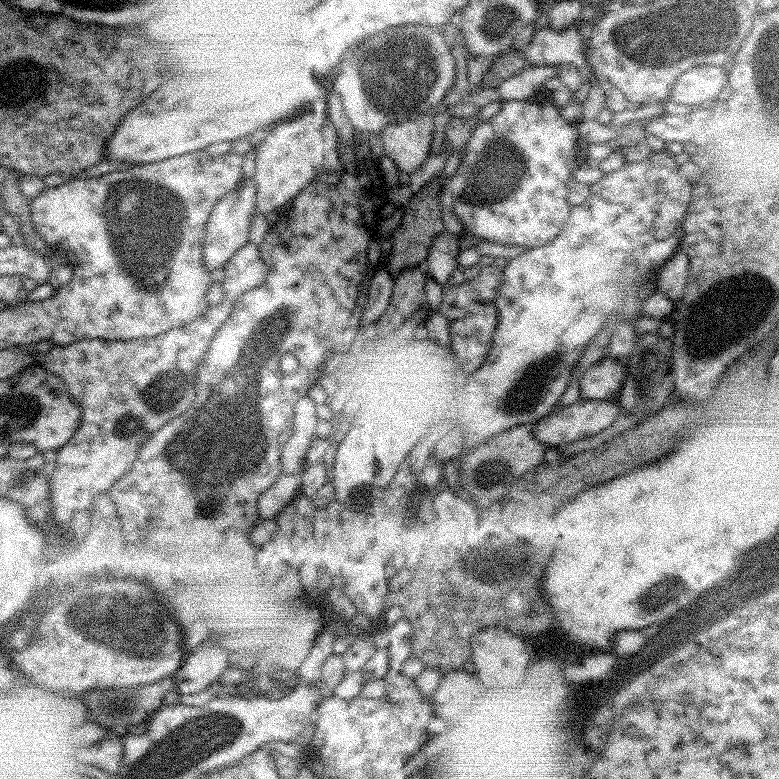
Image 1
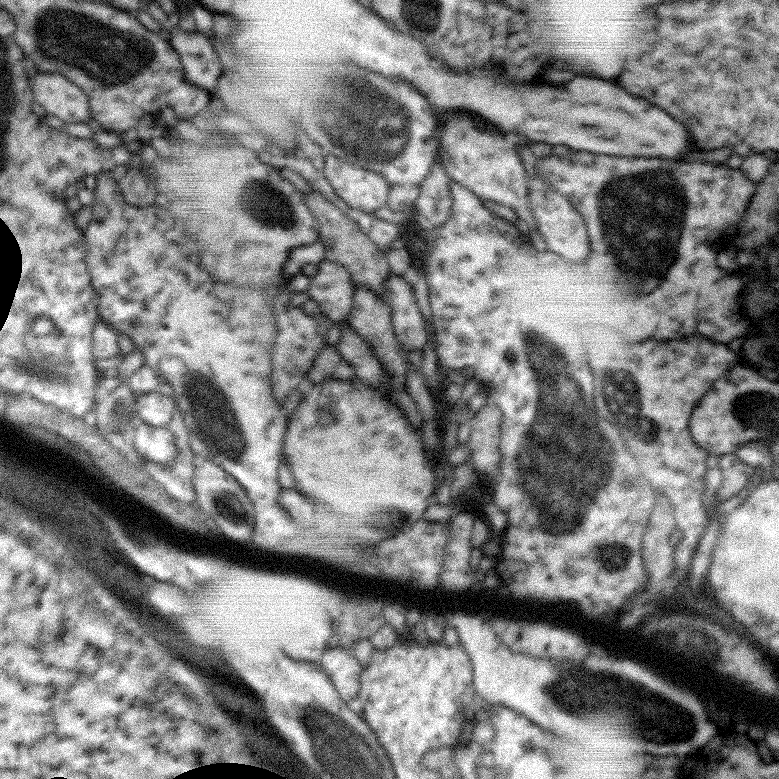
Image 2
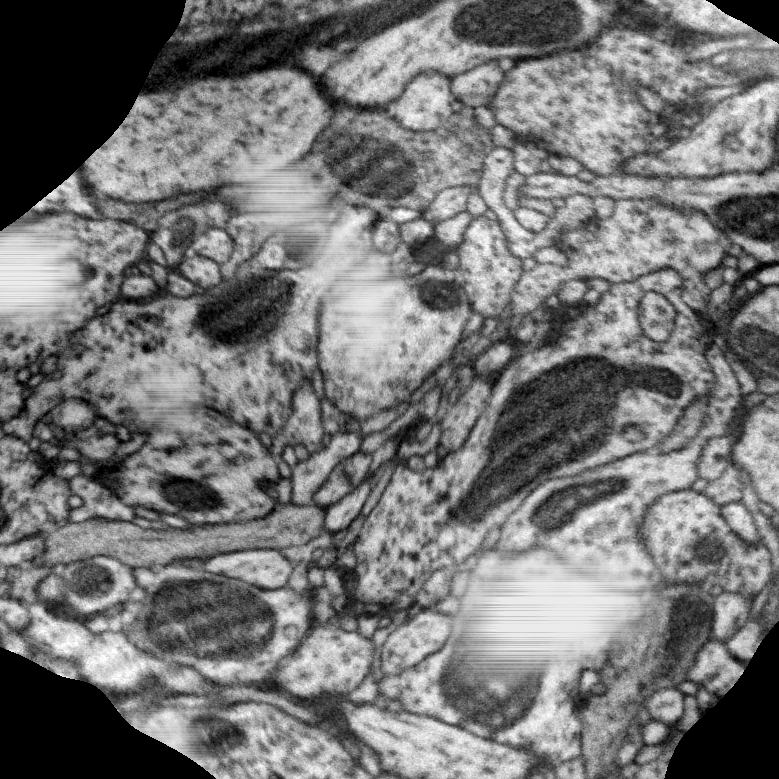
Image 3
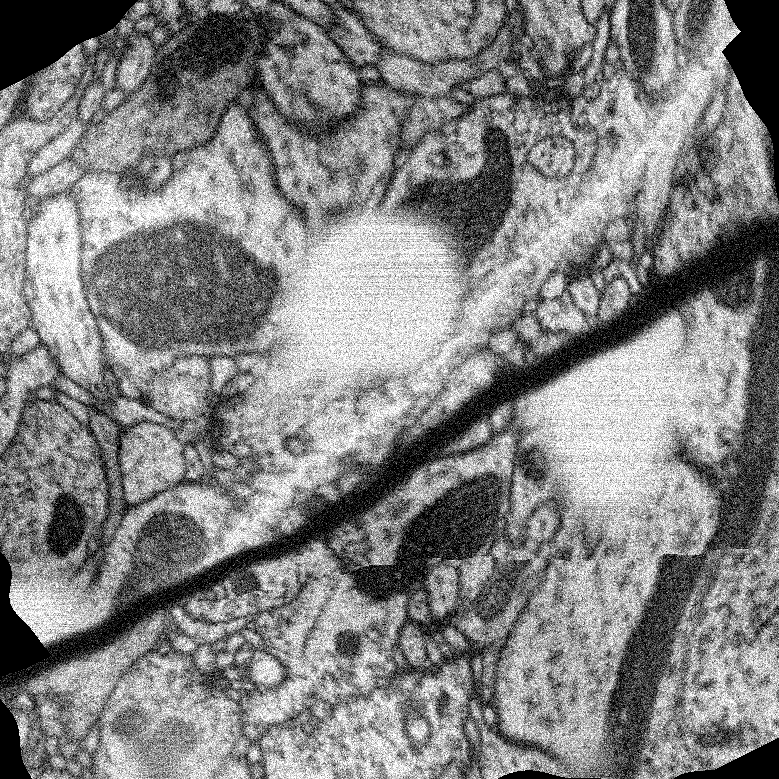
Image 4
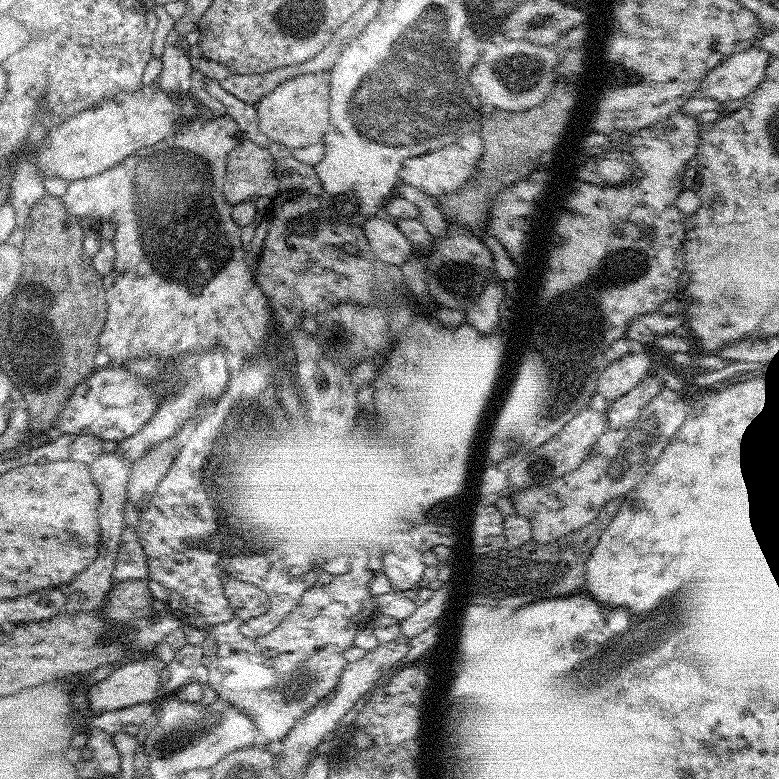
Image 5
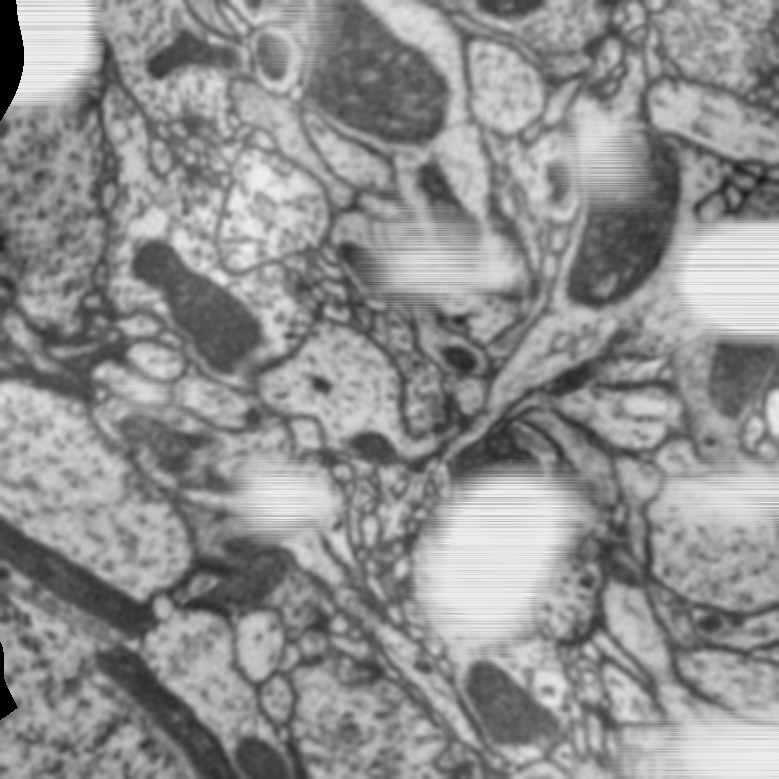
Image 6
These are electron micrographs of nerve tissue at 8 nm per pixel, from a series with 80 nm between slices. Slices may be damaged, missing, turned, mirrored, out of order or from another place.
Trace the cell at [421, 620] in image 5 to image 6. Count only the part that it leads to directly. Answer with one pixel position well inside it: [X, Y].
[332, 521]

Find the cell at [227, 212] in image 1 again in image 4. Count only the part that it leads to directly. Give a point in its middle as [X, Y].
[182, 395]

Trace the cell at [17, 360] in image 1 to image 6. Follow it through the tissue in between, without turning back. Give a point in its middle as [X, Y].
[777, 409]

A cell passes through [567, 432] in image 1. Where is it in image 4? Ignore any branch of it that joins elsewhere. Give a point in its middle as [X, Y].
[477, 569]

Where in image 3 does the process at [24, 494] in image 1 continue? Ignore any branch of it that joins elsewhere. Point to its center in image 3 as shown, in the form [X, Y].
[726, 487]

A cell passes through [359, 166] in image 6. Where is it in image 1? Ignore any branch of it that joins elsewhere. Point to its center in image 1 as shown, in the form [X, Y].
[405, 148]

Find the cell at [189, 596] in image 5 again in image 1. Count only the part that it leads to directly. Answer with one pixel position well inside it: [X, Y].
[189, 503]

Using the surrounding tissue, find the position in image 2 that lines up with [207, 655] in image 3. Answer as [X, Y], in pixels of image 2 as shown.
[376, 85]

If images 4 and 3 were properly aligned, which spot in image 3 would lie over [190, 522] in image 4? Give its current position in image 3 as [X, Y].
[272, 612]

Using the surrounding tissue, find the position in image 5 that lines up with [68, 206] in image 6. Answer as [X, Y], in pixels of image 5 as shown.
[739, 218]

